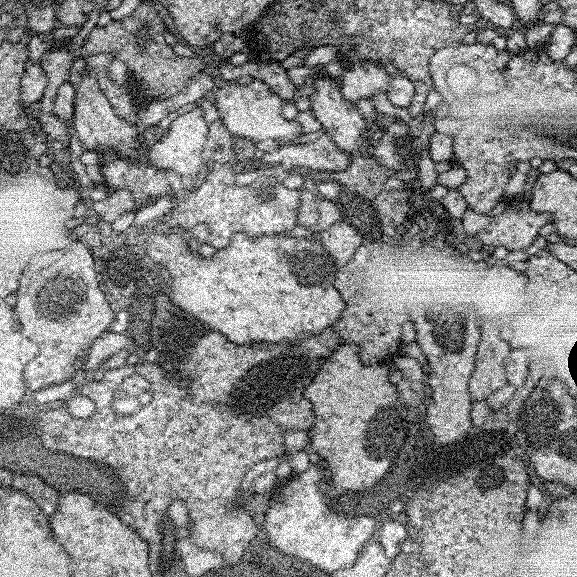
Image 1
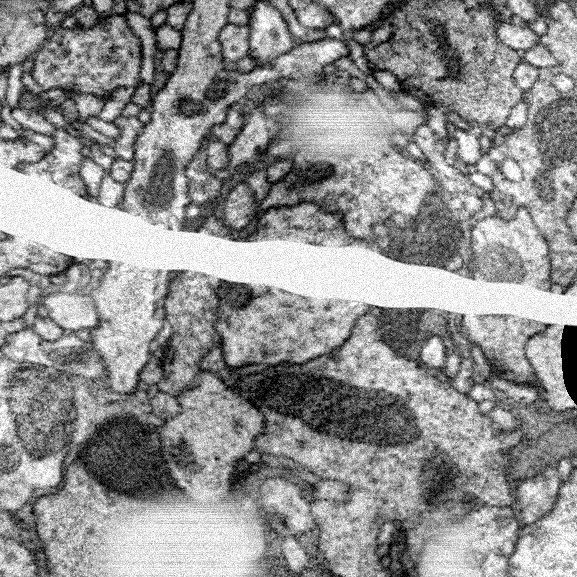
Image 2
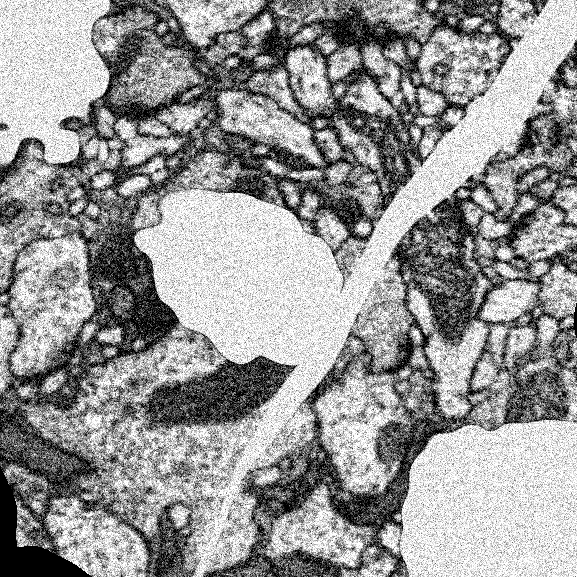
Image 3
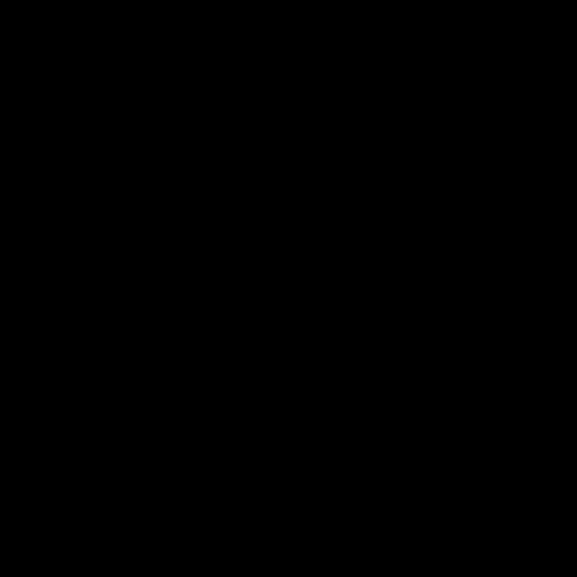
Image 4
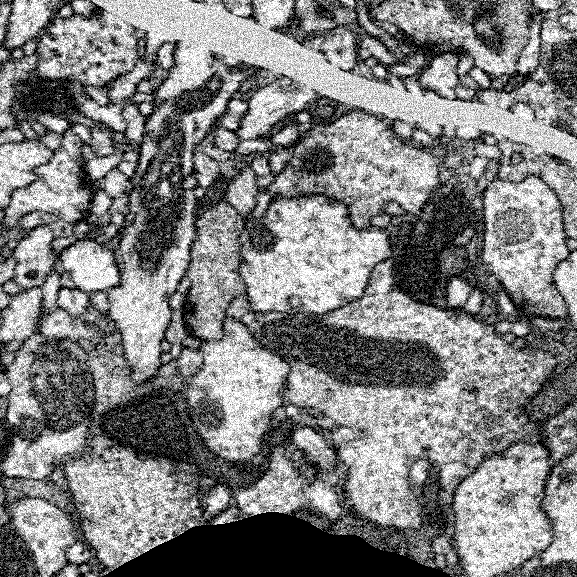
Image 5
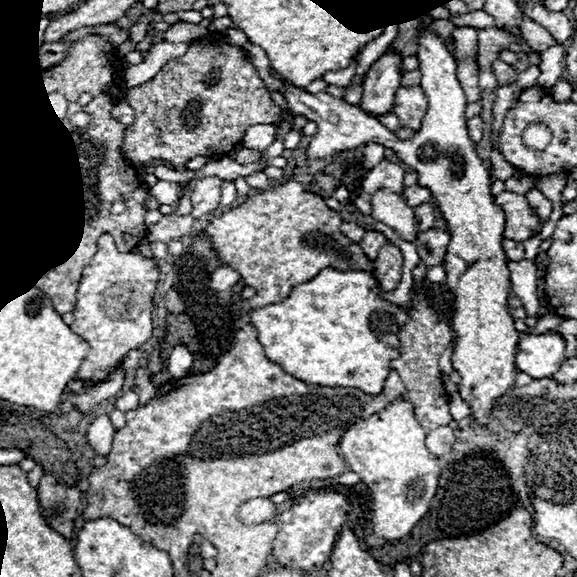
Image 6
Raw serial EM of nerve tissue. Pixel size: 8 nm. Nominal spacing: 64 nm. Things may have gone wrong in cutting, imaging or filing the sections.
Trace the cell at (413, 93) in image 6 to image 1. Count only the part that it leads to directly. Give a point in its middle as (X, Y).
(360, 83)

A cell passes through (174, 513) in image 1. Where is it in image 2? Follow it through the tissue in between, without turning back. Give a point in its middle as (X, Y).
(386, 531)

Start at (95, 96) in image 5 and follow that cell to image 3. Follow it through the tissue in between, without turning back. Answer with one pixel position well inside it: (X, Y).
(452, 116)

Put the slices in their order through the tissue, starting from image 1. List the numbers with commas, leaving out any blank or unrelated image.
1, 3, 5, 2, 6

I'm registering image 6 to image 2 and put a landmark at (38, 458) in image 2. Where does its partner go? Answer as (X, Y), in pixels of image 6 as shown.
(561, 511)

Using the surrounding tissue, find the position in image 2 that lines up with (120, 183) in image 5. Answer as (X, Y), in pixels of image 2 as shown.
(113, 191)

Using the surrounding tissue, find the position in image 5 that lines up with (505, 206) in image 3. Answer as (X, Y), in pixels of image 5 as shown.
(97, 159)

